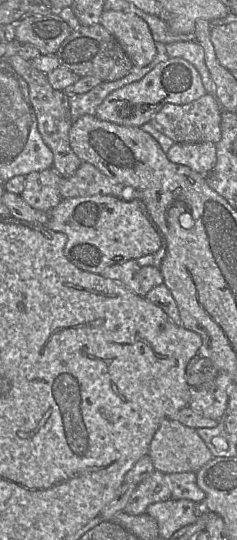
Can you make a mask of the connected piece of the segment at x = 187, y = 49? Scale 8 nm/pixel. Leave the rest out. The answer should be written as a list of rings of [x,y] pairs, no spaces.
[[[196,40],[168,43],[165,48],[169,58],[183,58],[193,64],[201,76],[206,92],[217,99],[216,87],[205,63],[204,50]]]

